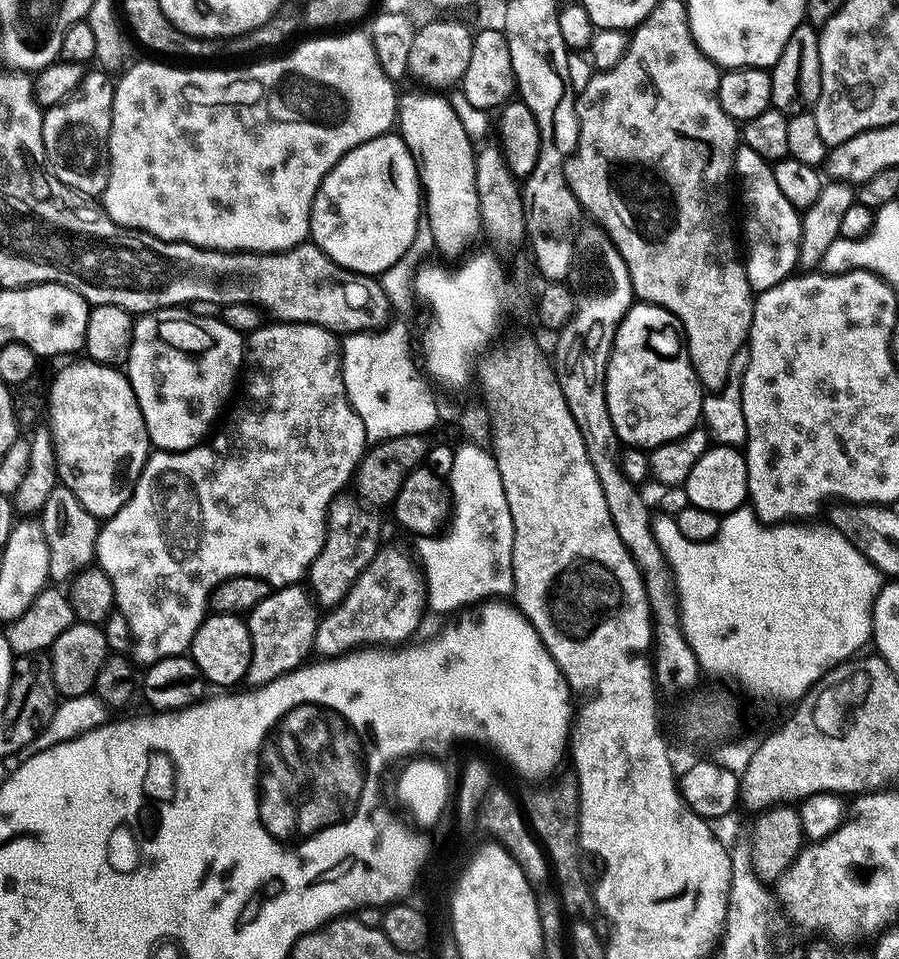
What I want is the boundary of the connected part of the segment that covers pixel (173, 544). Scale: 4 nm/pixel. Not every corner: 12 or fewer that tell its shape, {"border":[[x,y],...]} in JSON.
{"border":[[247,333],[216,452],[153,451],[95,563],[147,666],[300,584],[369,438],[337,333]]}

